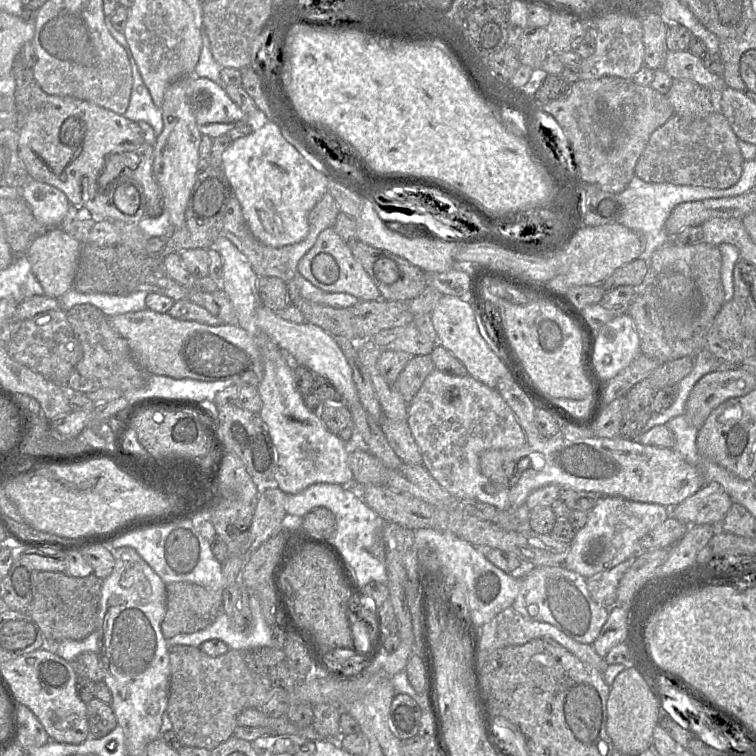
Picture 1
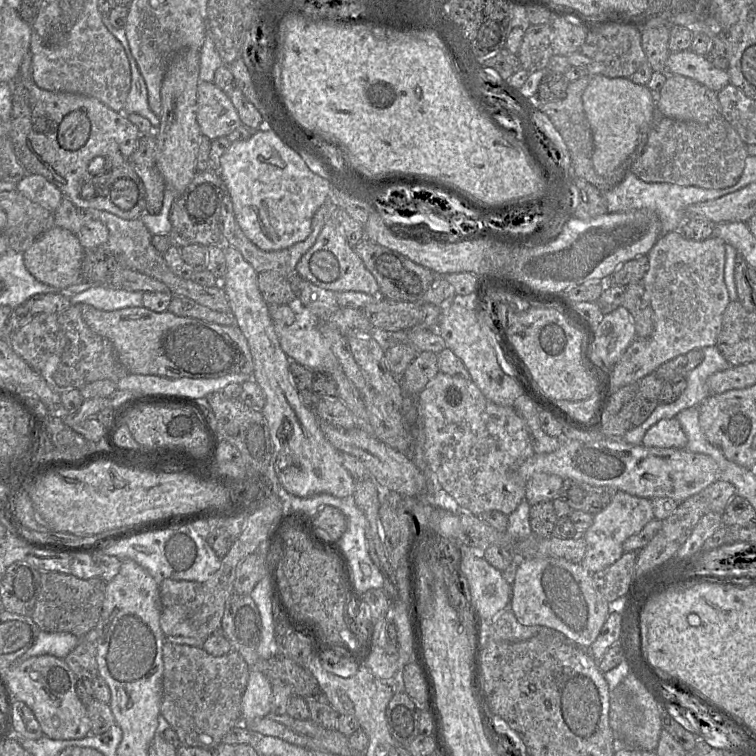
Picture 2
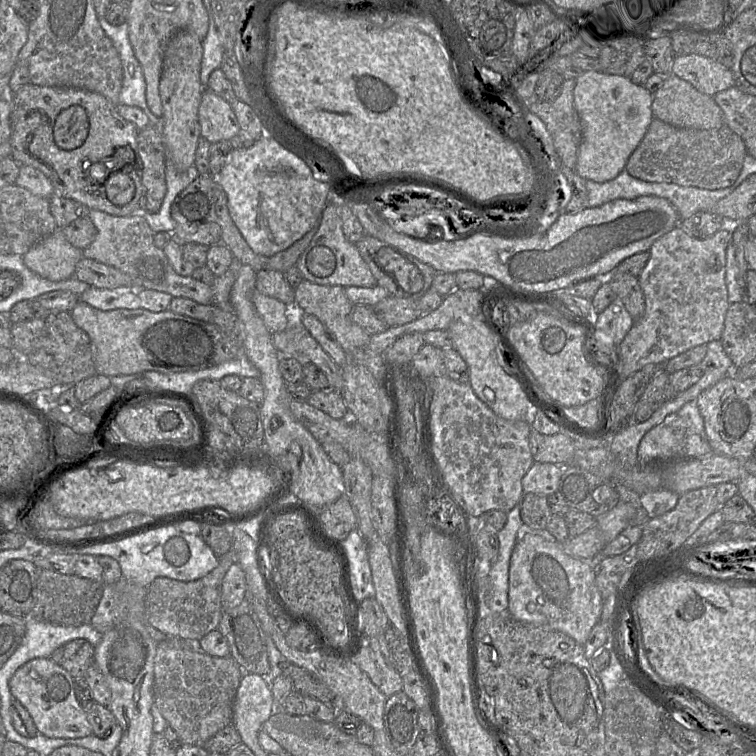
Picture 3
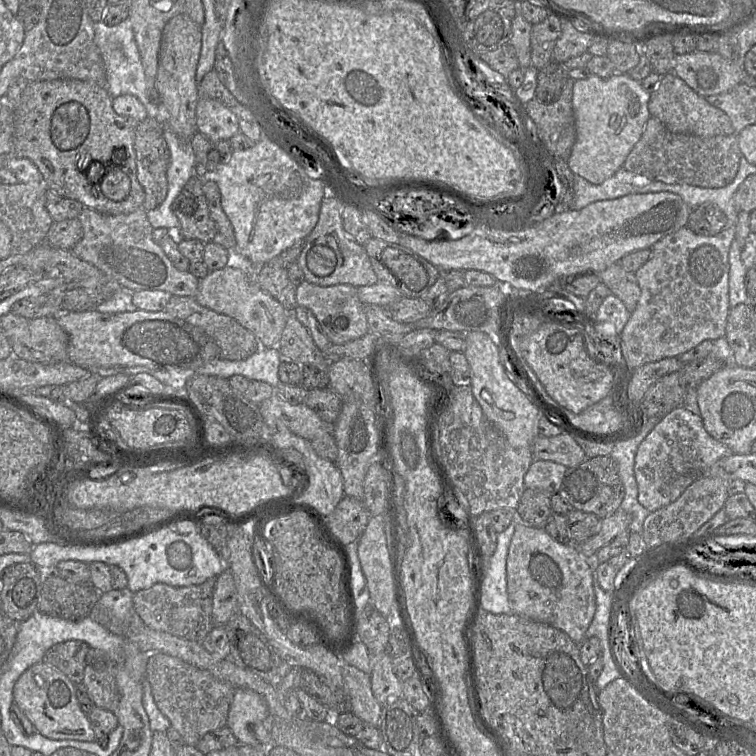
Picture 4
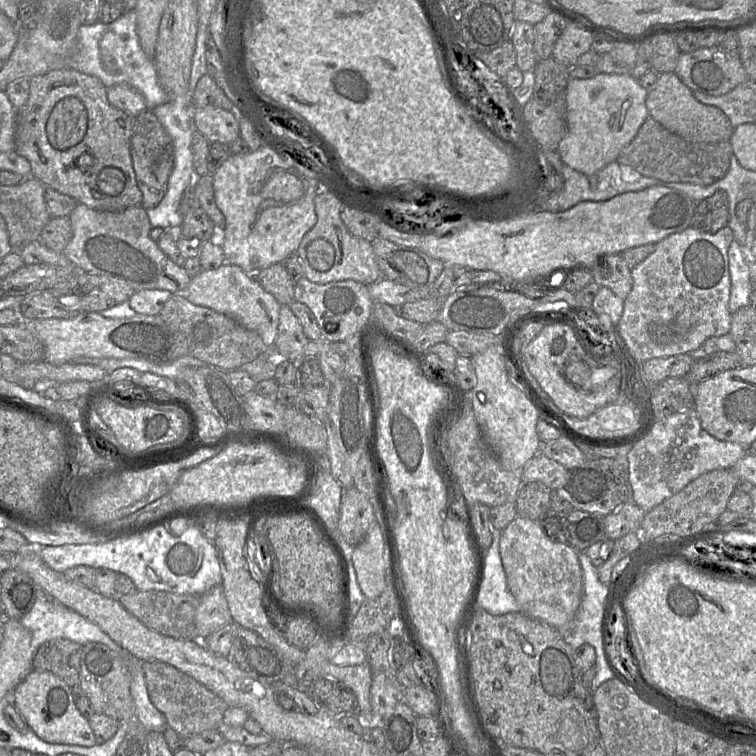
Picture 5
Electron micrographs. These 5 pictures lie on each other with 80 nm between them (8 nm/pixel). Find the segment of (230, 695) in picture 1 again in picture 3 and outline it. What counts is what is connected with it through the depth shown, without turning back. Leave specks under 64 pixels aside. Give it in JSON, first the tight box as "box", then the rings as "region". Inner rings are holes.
{"box":[154,640,244,747],"region":[[[163,640],[154,658],[154,703],[182,744],[204,747],[217,732],[232,724],[233,702],[244,674],[231,656],[213,657]]]}

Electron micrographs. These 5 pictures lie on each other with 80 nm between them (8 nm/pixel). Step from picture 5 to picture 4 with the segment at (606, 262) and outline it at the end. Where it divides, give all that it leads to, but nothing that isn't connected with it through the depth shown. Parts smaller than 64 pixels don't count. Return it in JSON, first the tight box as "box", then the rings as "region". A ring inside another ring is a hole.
{"box":[598,262,641,313],"region":[[[616,262],[598,273],[598,277],[623,302],[629,313],[636,309],[641,291],[634,273],[626,271]]]}

